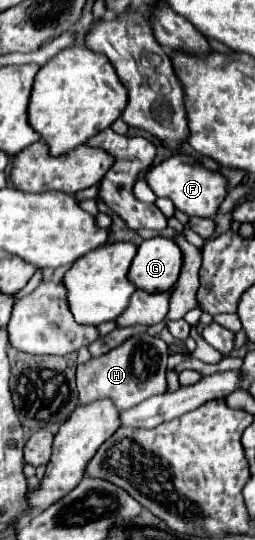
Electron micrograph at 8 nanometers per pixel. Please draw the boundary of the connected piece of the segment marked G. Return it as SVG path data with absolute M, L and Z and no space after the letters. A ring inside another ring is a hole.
M154 237L142 241L130 265L128 281L146 293L168 291L180 273L182 253L172 239Z

